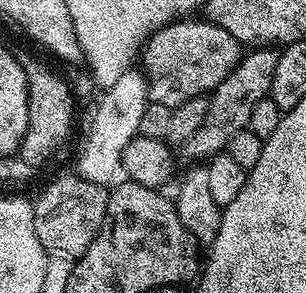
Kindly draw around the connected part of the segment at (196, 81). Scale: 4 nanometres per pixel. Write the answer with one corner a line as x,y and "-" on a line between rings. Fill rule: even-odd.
179,19
158,29
140,50
141,72
148,86
150,101
175,107
193,97
205,97
228,79
244,52
236,38
224,27
205,19

